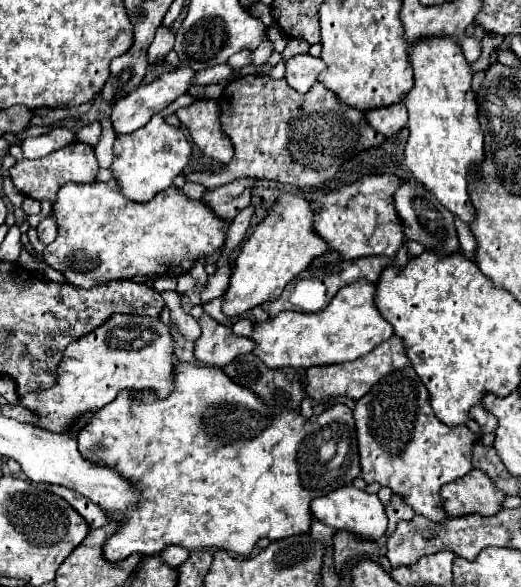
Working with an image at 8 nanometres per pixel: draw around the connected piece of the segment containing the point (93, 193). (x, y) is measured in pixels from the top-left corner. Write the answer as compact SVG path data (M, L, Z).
M116 180L62 186L54 204L54 216L58 222L58 238L44 248L44 262L60 270L70 284L80 288L92 288L112 280L130 280L134 276L182 276L190 272L198 258L212 256L224 248L230 226L230 222L216 218L216 214L204 206L204 200L190 200L182 188L170 186L150 202L128 202L128 198L120 194Z

